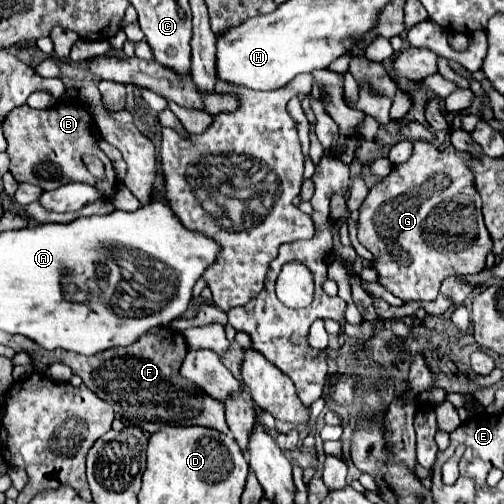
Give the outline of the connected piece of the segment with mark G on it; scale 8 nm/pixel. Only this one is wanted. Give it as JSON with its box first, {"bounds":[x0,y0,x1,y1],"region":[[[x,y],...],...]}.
{"bounds":[359,140,493,300],"region":[[[417,140],[407,162],[395,164],[383,180],[375,182],[359,208],[359,242],[373,254],[379,282],[401,300],[435,300],[445,278],[455,274],[477,274],[485,268],[485,258],[493,248],[491,236],[483,224],[481,196],[475,188],[471,170],[473,156],[459,152],[451,144],[437,148],[431,142]]]}

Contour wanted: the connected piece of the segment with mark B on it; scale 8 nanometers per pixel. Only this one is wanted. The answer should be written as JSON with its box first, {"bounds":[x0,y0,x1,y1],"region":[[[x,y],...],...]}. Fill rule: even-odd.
{"bounds":[3,100,117,200],"region":[[[65,100],[45,110],[29,108],[27,104],[11,110],[3,120],[3,132],[7,140],[5,150],[11,158],[11,174],[17,182],[29,182],[43,190],[55,190],[69,182],[81,182],[97,188],[103,200],[117,190],[117,172],[105,152],[99,148],[99,134],[95,130],[95,118],[87,106],[79,100]],[[91,154],[97,156],[107,170],[105,180],[95,180],[87,166],[83,164],[81,156]]]}

